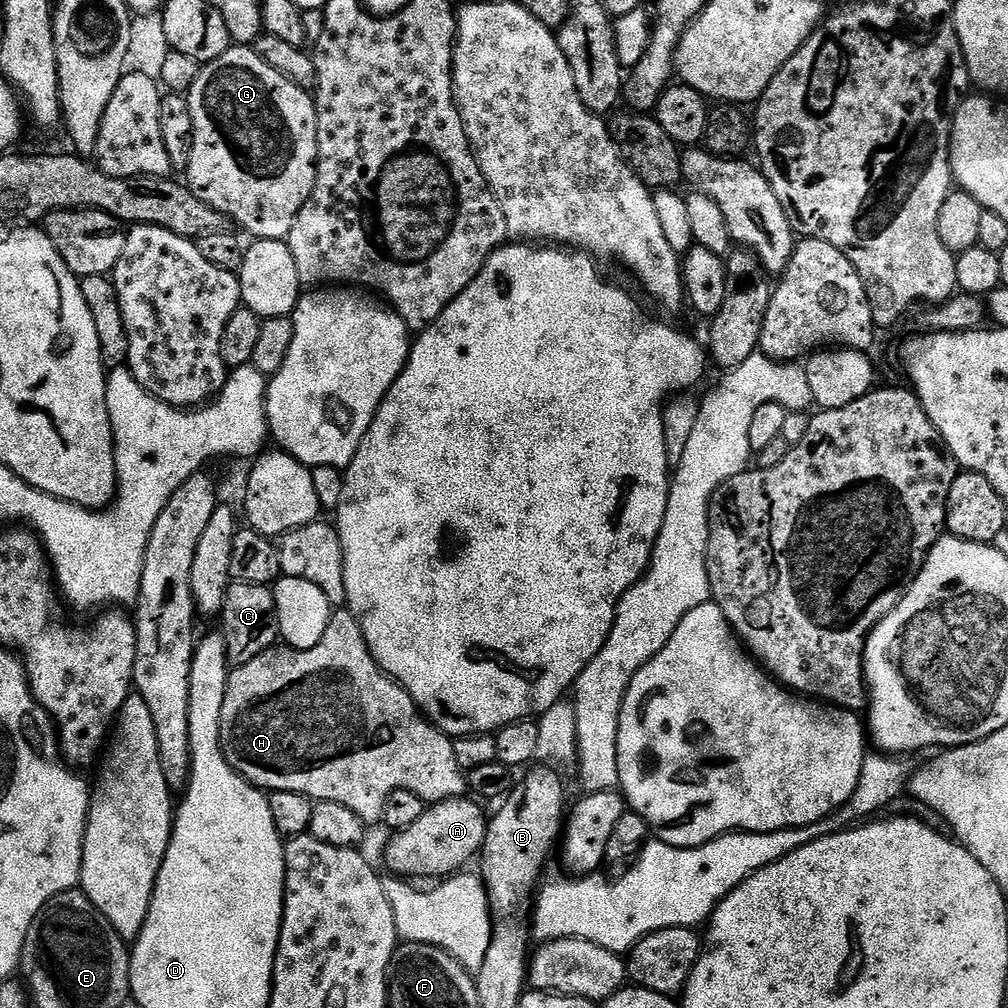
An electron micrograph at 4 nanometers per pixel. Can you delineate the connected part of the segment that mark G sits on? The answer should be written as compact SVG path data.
M233 46L222 58L201 67L194 86L186 94L190 118L194 118L194 138L187 187L206 206L218 210L237 229L245 228L257 240L284 240L298 218L298 210L310 198L316 181L318 130L316 102L305 89L290 82L274 66L258 58L255 47Z

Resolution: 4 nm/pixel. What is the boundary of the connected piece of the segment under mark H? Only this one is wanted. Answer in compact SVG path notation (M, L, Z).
M347 610L333 611L318 646L310 646L310 650L305 652L299 652L297 648L287 646L273 646L267 648L258 658L250 658L250 662L237 664L229 671L226 698L222 702L220 745L225 758L228 759L228 765L239 776L255 784L257 788L268 792L294 790L298 794L308 796L313 802L321 800L342 802L342 806L354 810L354 814L358 814L358 818L362 818L368 826L381 823L382 806L386 806L386 798L390 798L394 790L410 790L423 798L425 802L455 800L469 791L468 777L465 769L460 768L454 758L454 746L448 733L440 731L431 720L425 717L401 684L397 684L392 677L380 671L378 662L372 657L372 651L368 649L368 644L364 641L364 635L359 622L356 621L355 614Z

